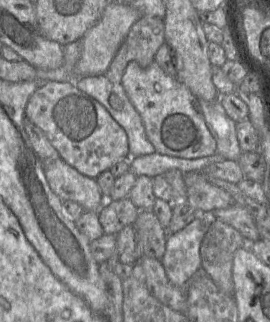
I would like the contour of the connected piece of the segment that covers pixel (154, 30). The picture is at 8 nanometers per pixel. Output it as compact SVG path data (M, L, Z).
M142 16L130 28L104 75L113 83L121 83L129 62L135 61L142 67L150 65L163 43L165 43L163 20Z

